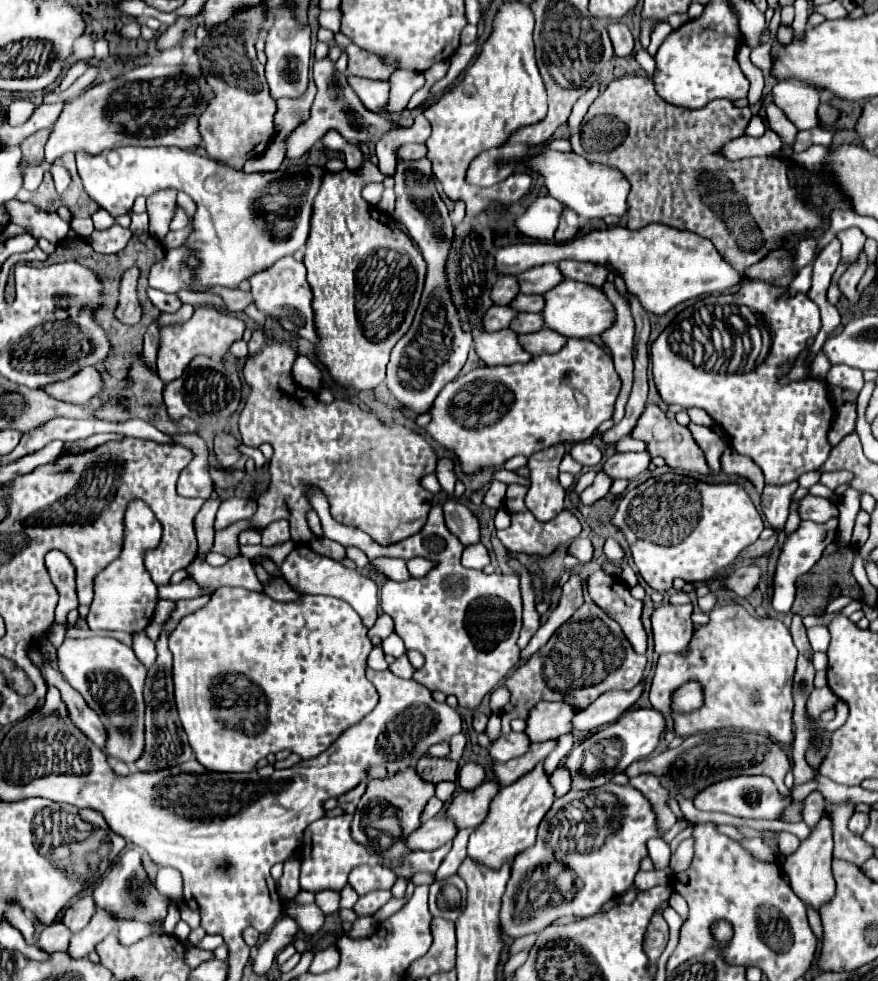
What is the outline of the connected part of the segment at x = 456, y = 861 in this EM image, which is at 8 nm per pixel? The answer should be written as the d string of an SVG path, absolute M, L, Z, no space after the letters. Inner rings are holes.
M465 829L463 831L463 839L455 839L453 841L453 849L447 853L447 857L443 859L441 867L435 871L435 881L441 881L441 879L447 879L451 875L457 873L457 867L461 865L461 861L467 857L467 839L469 839L469 833L473 829Z

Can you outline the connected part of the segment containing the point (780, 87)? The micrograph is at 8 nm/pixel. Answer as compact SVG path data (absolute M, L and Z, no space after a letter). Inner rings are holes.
M779 81L773 87L773 103L799 131L819 125L819 91L809 85L799 85L795 81Z

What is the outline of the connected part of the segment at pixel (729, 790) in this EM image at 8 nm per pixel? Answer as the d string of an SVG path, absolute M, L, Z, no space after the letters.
M733 777L707 787L693 803L701 811L723 811L743 819L781 819L789 799L777 791L769 777Z

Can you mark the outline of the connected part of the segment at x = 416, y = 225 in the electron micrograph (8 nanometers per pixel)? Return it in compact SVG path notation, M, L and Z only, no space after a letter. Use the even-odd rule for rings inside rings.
M427 159L399 161L395 173L395 195L397 201L395 201L393 219L399 221L407 229L411 239L419 245L419 251L427 261L427 279L411 329L399 339L399 343L391 351L385 383L391 395L401 405L421 415L431 409L439 391L449 381L453 381L463 369L467 361L467 353L471 349L471 333L463 329L461 319L457 315L457 307L453 305L449 291L449 279L445 269L447 269L447 257L455 227L449 219L447 205L437 193L431 173L431 163Z

